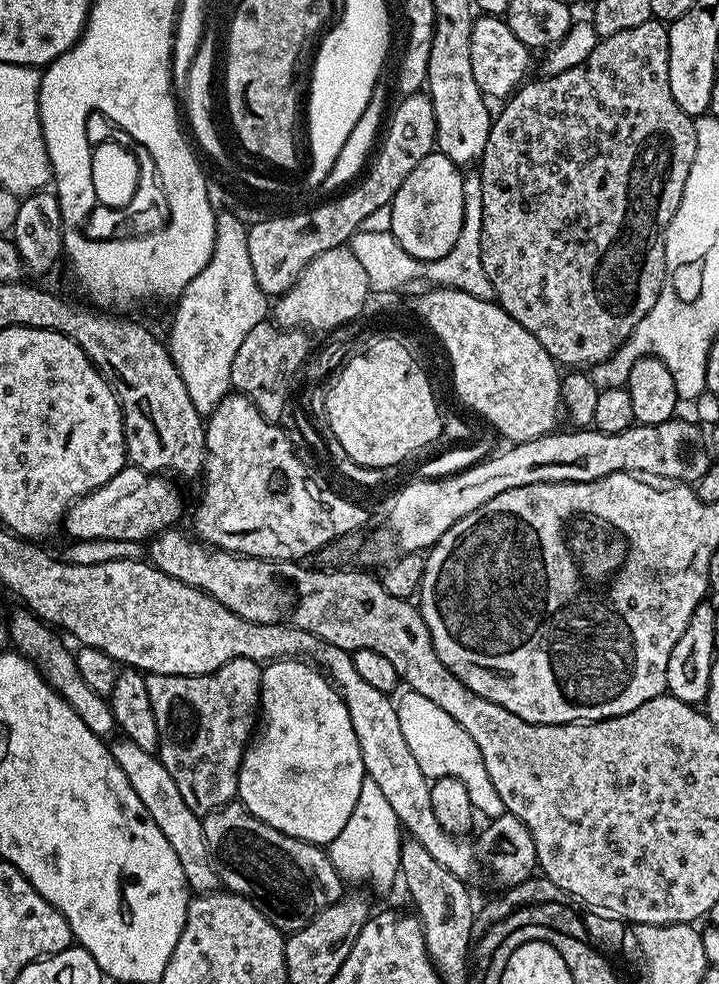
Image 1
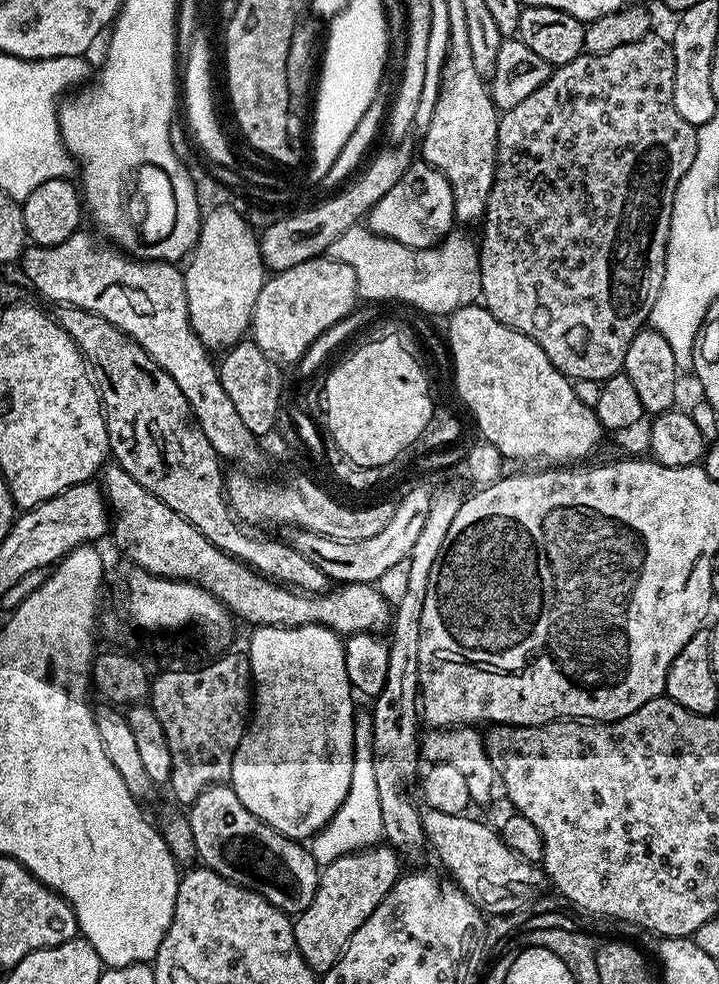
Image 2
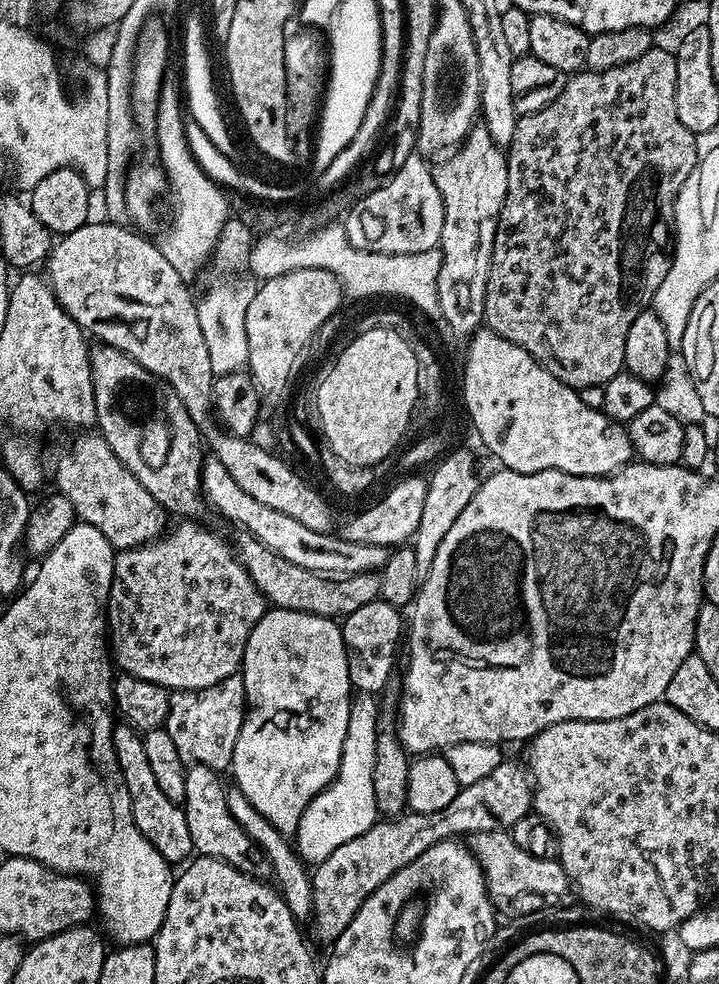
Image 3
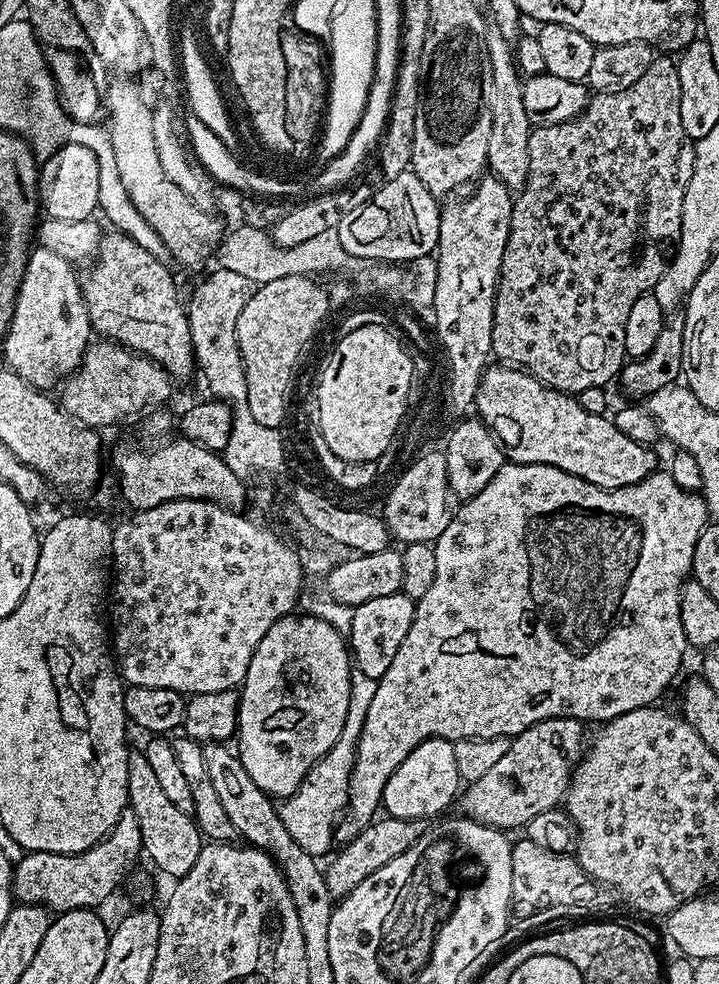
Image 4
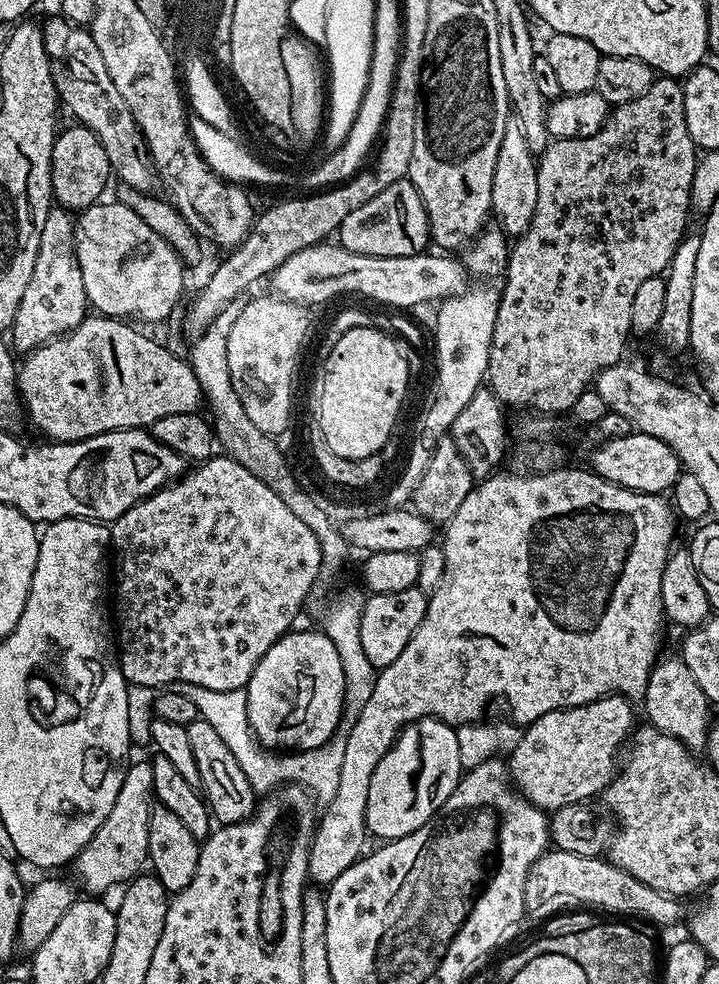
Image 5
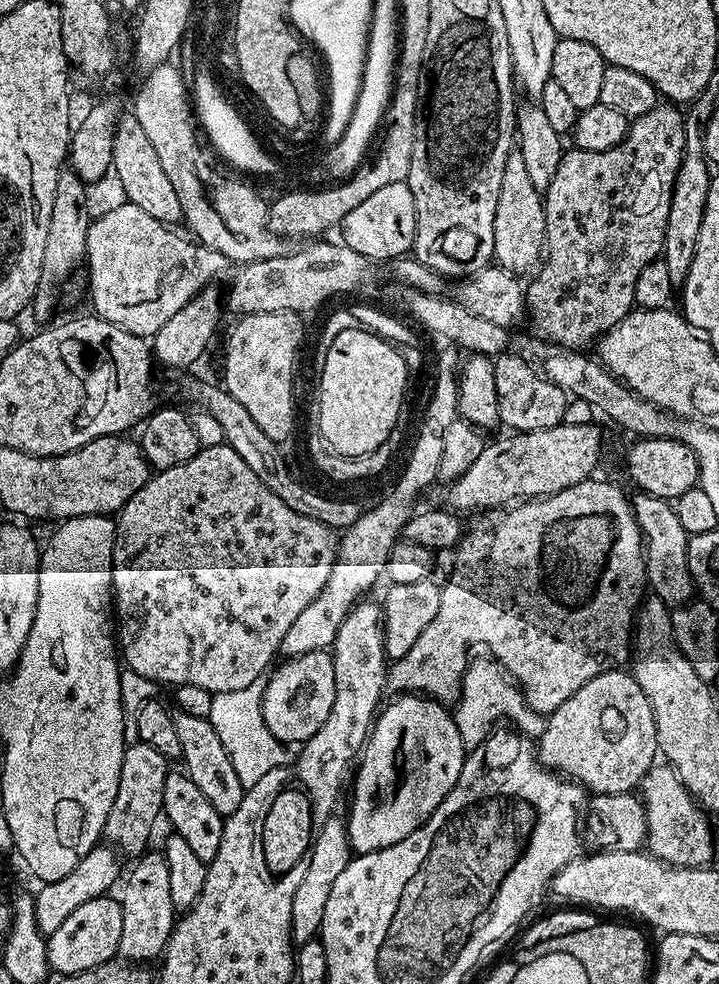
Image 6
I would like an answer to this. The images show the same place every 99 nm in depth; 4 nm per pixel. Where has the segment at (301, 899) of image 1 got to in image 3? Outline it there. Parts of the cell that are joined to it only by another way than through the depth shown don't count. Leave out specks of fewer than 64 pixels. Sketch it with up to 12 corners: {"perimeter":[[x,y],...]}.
{"perimeter":[[186,767],[192,847],[259,877],[264,852],[230,812],[221,773]]}

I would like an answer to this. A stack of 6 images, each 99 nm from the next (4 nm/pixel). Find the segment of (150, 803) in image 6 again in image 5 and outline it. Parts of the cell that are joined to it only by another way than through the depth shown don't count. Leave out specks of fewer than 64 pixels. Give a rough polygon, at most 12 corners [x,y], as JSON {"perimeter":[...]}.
{"perimeter":[[151,763],[122,790],[75,853],[88,894],[119,889],[148,864]]}

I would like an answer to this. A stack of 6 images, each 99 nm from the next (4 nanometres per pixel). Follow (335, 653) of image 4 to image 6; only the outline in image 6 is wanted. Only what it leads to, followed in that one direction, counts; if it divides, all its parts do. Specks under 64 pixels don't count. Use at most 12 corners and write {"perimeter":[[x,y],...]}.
{"perimeter":[[323,651],[275,665],[261,700],[274,738],[300,746],[334,706]]}

